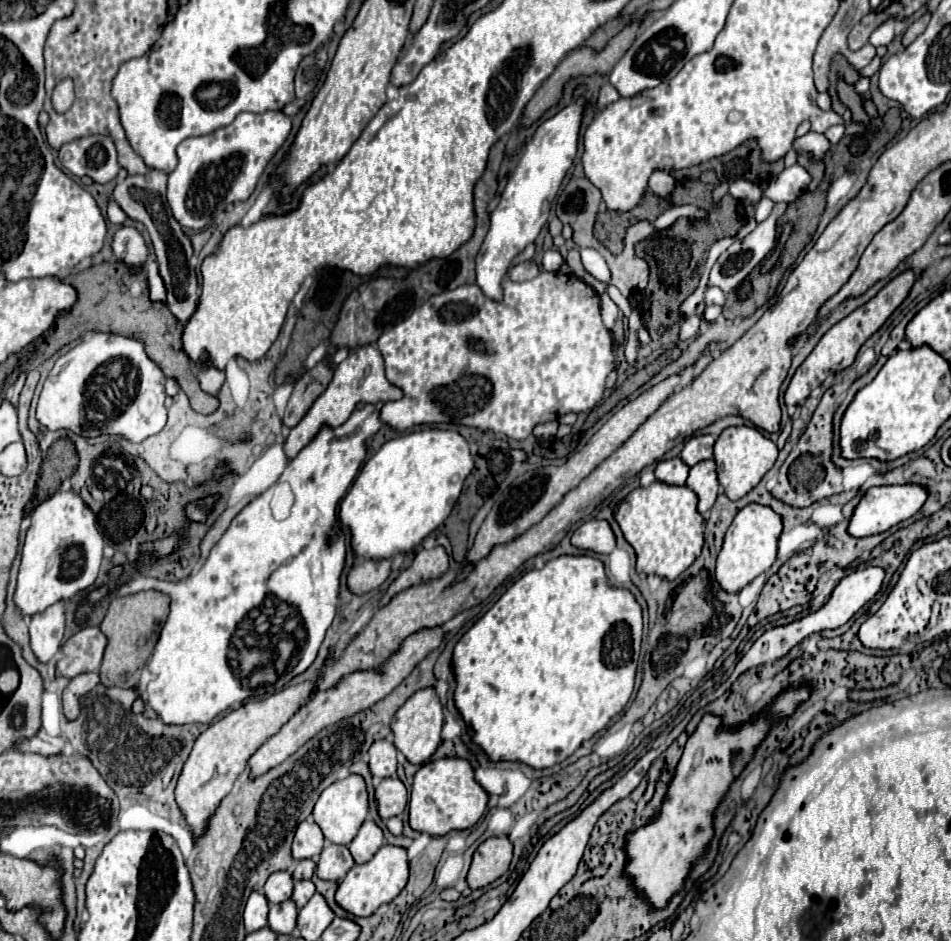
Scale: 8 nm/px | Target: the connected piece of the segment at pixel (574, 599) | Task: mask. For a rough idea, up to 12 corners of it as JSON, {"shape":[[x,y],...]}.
{"shape":[[604,563],[520,577],[454,647],[492,761],[568,759],[626,707],[642,607]]}

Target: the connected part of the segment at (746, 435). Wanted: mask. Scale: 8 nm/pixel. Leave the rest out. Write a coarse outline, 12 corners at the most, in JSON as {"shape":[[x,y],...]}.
{"shape":[[724,429],[714,445],[722,491],[744,497],[772,469],[774,441]]}

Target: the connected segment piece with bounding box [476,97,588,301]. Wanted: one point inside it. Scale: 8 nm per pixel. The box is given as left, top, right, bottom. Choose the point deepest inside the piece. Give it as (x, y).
(526, 200)

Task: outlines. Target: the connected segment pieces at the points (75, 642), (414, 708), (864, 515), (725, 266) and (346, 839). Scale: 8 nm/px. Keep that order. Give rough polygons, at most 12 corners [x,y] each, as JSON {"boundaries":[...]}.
{"boundaries":[[[82,627],[64,643],[58,673],[98,671],[108,639]],[[420,689],[392,719],[394,745],[426,763],[442,741],[444,709]],[[884,485],[866,491],[848,533],[868,537],[910,519],[926,487]],[[786,203],[718,257],[708,285],[730,293],[772,251]],[[362,775],[324,789],[312,811],[324,837],[348,845],[368,815]]]}

